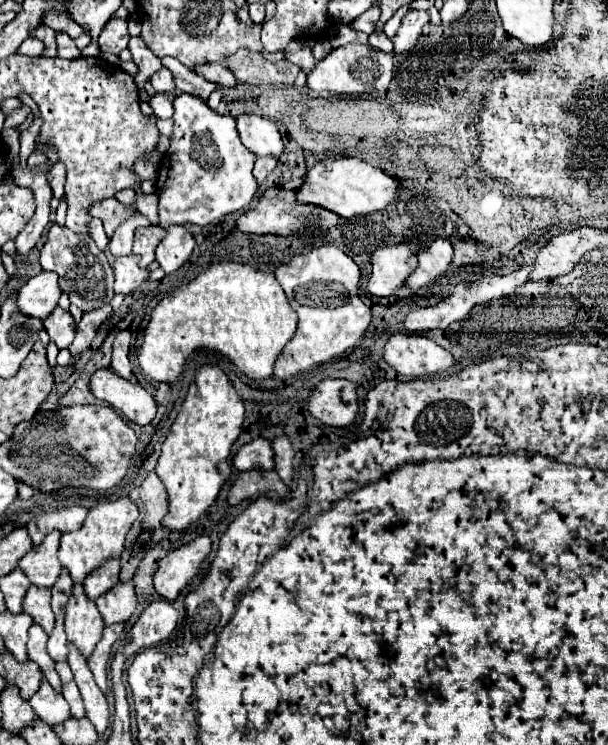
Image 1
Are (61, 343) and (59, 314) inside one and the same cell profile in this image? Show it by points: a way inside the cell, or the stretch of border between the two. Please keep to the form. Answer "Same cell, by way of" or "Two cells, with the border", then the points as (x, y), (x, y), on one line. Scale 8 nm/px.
Same cell, by way of (60, 329)

